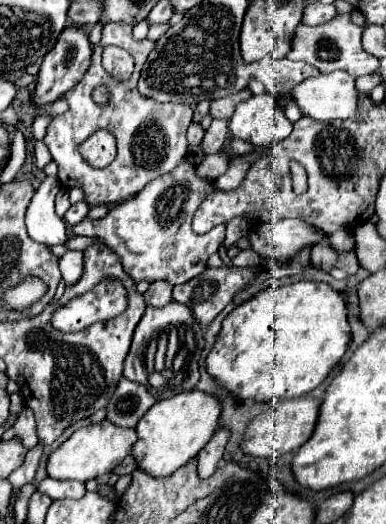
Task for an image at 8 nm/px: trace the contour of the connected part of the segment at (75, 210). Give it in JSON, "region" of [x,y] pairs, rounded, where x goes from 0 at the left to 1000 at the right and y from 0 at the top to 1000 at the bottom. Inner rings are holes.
{"region":[[[218,384],[181,391],[181,399],[176,399],[171,410],[166,410],[171,426],[176,426],[176,429],[197,429],[197,426],[207,426],[207,422],[228,410],[228,399],[233,399],[233,395],[228,395]]]}

